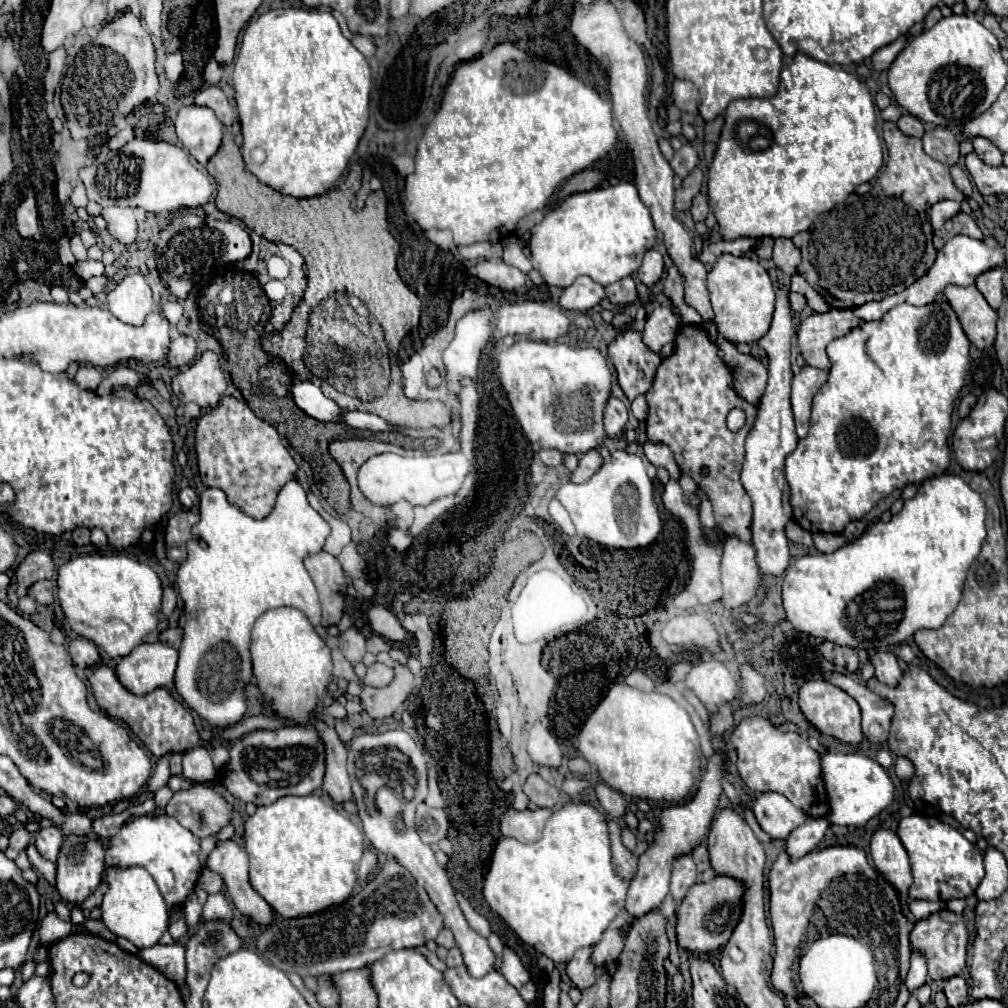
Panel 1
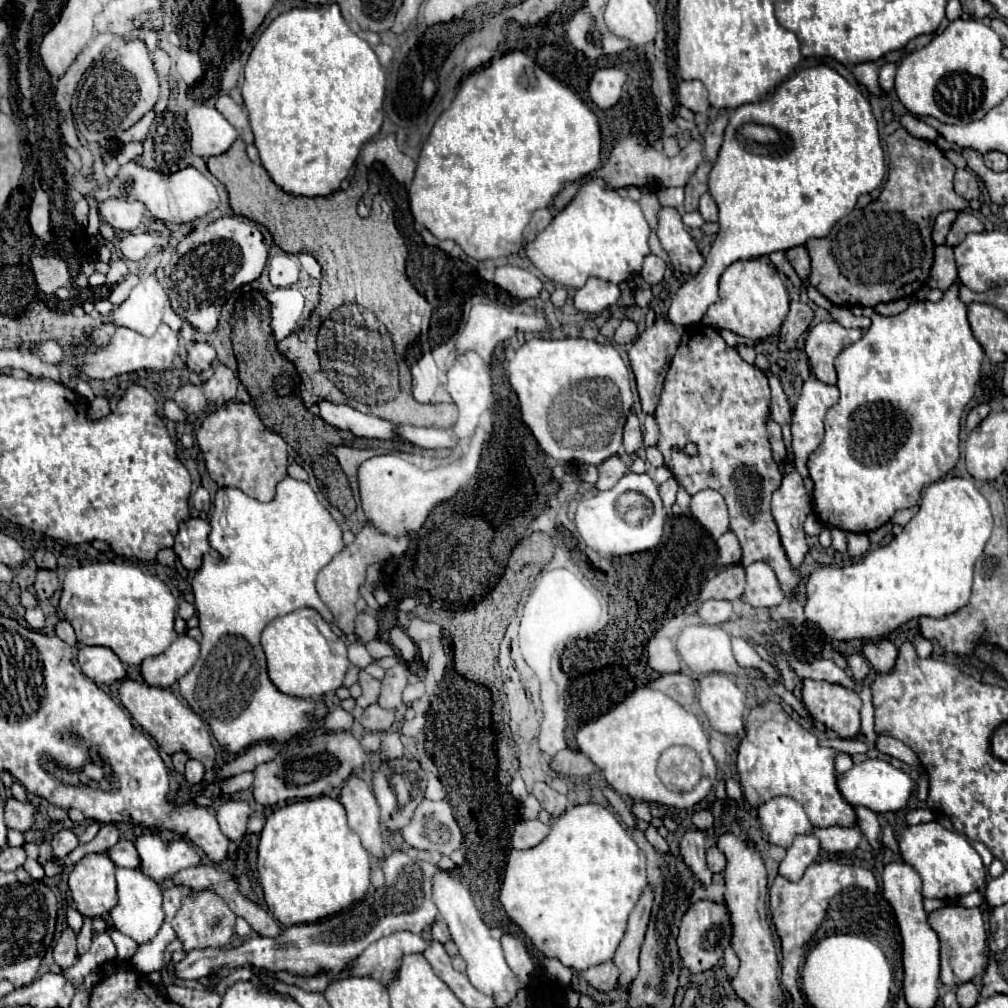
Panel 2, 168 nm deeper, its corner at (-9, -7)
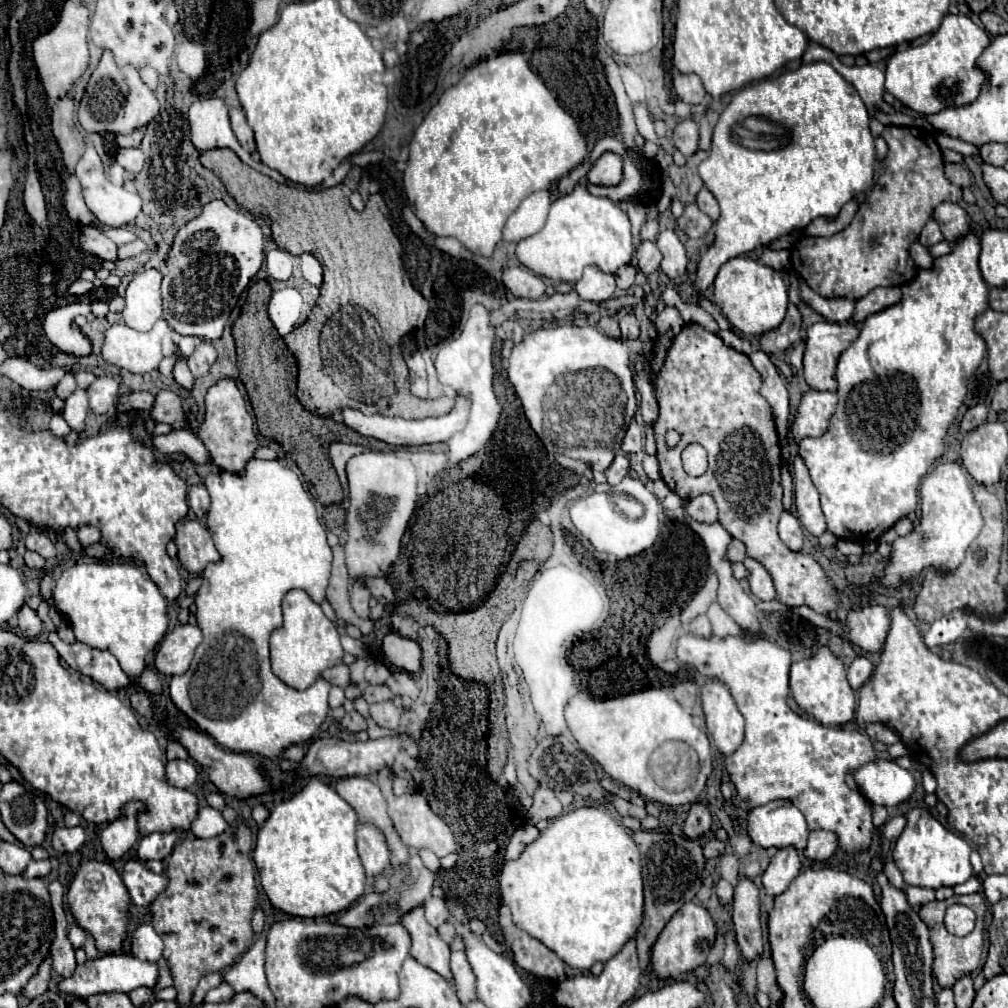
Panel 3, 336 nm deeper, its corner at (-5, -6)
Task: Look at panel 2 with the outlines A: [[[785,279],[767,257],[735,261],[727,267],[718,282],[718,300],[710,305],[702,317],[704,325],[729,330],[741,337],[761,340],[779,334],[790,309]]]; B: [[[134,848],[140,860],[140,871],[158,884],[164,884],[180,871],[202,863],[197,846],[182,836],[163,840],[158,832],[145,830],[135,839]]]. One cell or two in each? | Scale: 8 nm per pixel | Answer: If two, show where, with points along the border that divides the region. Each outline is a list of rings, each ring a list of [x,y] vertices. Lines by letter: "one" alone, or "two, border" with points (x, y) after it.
A: one
B: one

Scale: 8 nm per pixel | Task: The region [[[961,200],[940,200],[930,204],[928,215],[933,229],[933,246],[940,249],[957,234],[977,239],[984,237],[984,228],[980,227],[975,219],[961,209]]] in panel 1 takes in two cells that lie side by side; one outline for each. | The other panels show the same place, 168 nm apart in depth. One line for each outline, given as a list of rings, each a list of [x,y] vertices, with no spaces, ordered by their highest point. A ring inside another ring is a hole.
[[[946,199],[930,204],[928,215],[933,231],[940,230],[940,227],[944,226],[952,216],[958,214],[958,212],[962,210],[961,206],[962,204],[960,199],[957,201]]]
[[[961,210],[940,227],[940,230],[933,231],[933,246],[936,251],[940,251],[944,244],[957,234],[967,234],[969,237],[982,239],[985,234],[985,231],[982,232],[982,230],[984,228],[977,224],[970,213]]]

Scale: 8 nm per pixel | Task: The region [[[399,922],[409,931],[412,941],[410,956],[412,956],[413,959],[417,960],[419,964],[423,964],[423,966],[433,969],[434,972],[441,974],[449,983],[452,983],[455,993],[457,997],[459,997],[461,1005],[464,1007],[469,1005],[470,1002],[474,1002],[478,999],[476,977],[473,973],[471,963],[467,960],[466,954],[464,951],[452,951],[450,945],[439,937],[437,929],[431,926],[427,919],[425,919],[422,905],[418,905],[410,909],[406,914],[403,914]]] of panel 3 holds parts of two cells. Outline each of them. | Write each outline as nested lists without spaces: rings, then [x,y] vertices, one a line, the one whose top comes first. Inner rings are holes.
[[[422,905],[412,908],[403,914],[399,922],[409,931],[412,945],[410,956],[419,964],[431,968],[452,983],[450,969],[450,945],[445,943],[437,929],[425,919]]]
[[[450,951],[452,984],[461,1005],[466,1007],[478,999],[476,977],[464,951]]]

